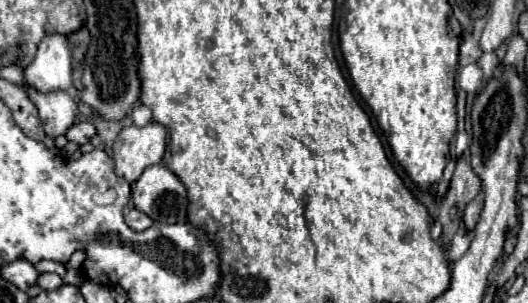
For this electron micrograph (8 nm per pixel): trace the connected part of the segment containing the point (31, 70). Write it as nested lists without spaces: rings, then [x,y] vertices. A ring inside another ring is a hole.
[[[46,35],[32,65],[24,71],[26,83],[40,93],[68,91],[72,87],[70,47],[64,35]]]

